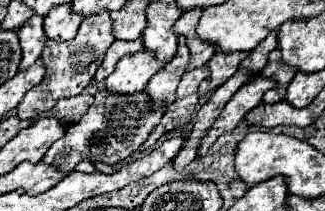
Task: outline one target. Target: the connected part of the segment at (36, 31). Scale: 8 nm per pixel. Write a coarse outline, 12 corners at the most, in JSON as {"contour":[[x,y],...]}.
{"contour":[[32,16],[18,30],[22,60],[30,68],[46,44],[42,16]]}

